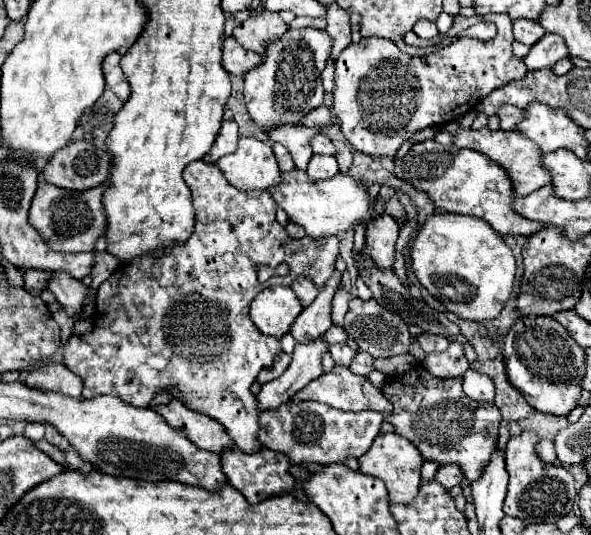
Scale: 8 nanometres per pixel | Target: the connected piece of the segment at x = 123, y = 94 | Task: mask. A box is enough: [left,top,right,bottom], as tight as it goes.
[103,52,131,102]

